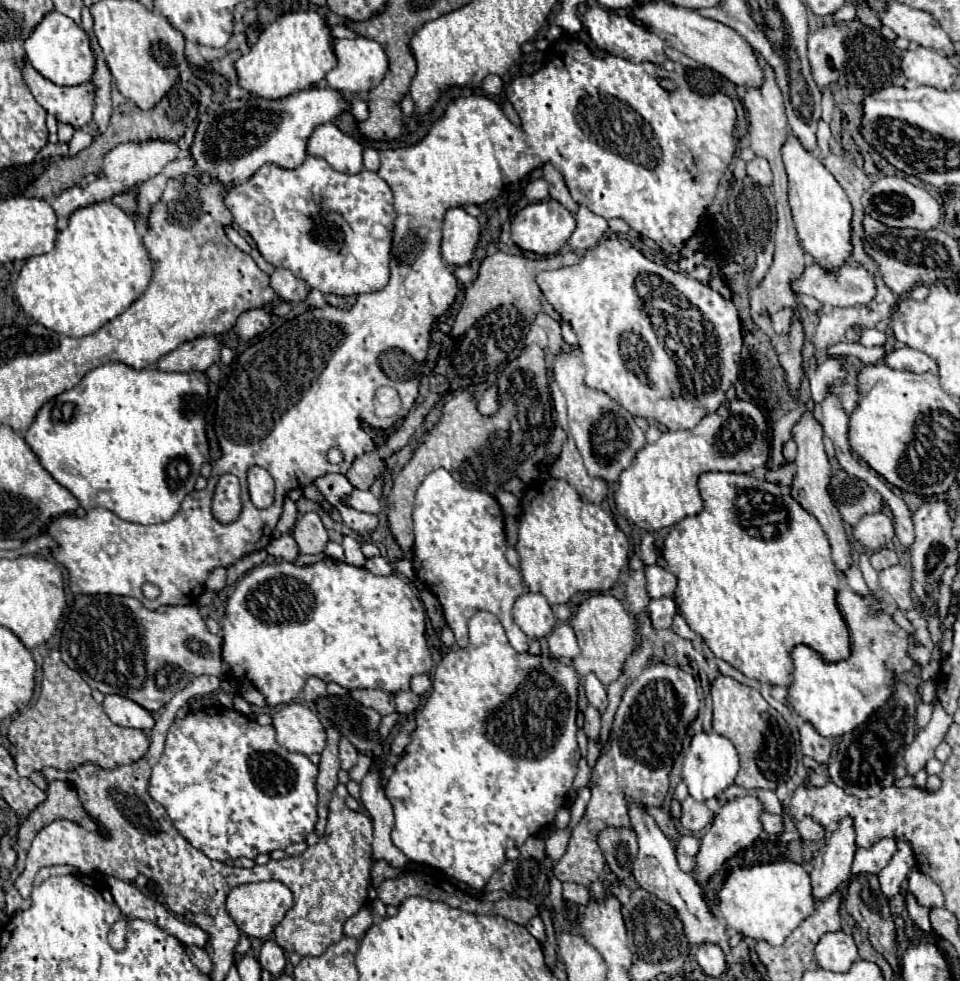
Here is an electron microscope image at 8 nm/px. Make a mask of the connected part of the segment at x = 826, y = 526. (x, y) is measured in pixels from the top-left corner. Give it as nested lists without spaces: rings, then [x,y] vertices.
[[[806,410],[800,420],[792,426],[792,438],[798,446],[798,456],[796,456],[796,476],[794,476],[794,482],[792,482],[792,496],[794,500],[808,512],[812,514],[822,530],[826,532],[828,536],[828,542],[830,542],[830,548],[832,548],[832,560],[836,564],[838,570],[846,570],[850,564],[852,564],[852,550],[850,550],[850,542],[848,542],[848,536],[846,536],[846,530],[844,530],[844,522],[840,518],[840,512],[838,508],[834,506],[830,494],[828,494],[828,484],[830,484],[830,460],[824,452],[824,432],[822,432],[822,424],[814,418],[814,412],[812,410]]]

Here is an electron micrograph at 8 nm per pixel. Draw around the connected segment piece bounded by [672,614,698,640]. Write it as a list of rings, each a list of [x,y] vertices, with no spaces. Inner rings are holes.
[[[676,614],[676,616],[674,616],[672,630],[674,630],[678,636],[682,636],[682,638],[688,638],[688,640],[696,640],[696,638],[698,638],[698,634],[690,630],[690,626],[686,624],[686,620],[684,620],[680,614]]]

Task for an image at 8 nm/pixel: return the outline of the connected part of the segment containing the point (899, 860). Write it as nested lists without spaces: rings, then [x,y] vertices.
[[[898,840],[898,852],[892,856],[888,866],[878,874],[882,894],[886,898],[896,896],[902,890],[902,882],[908,878],[908,874],[914,866],[916,866],[916,860],[914,860],[910,844]]]

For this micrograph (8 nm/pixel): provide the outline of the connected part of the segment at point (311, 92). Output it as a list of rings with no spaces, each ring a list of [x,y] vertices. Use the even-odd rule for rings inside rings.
[[[308,88],[278,100],[228,100],[200,116],[200,126],[190,148],[196,162],[194,170],[208,174],[216,168],[220,182],[242,184],[266,162],[276,162],[282,168],[296,168],[306,160],[306,142],[314,128],[332,122],[348,108],[350,102],[342,92],[332,88]]]

